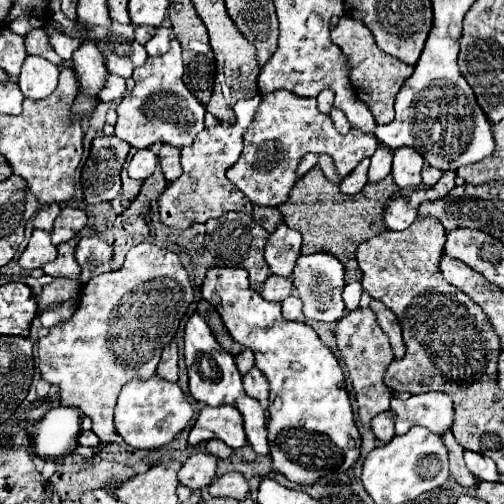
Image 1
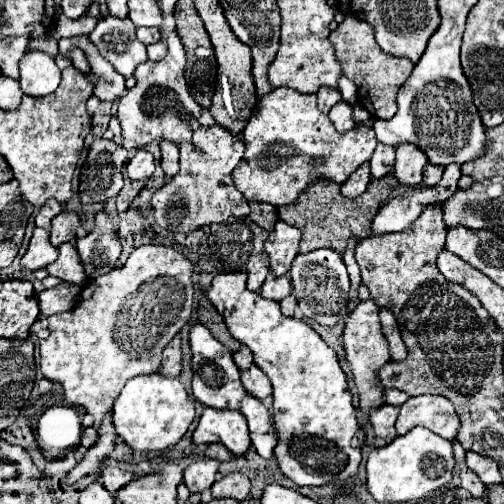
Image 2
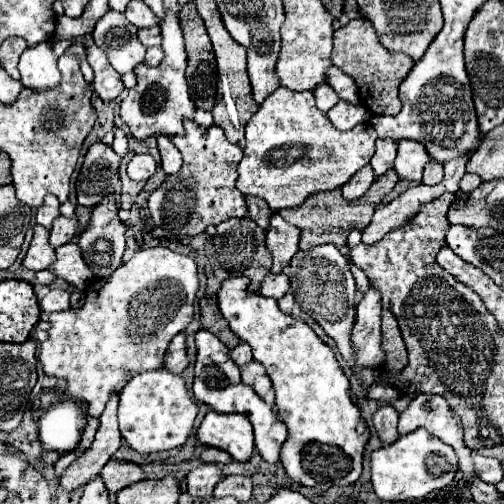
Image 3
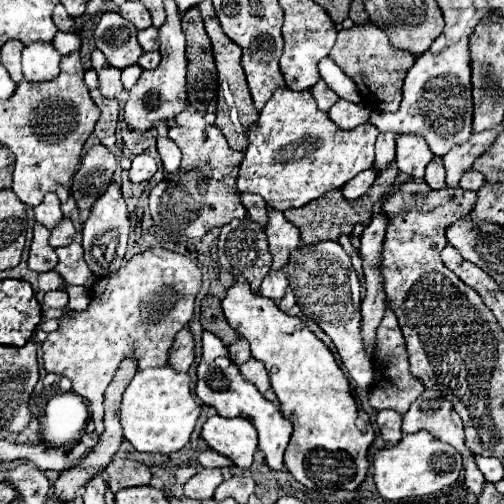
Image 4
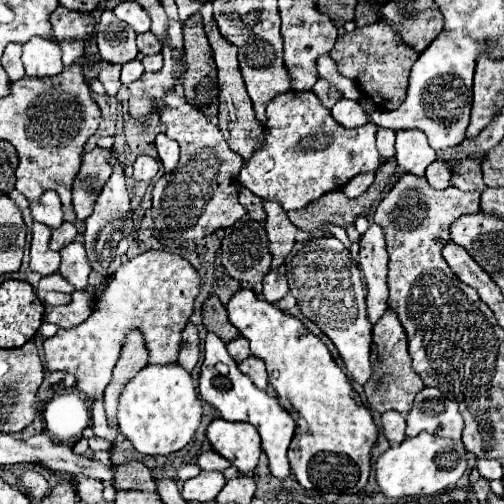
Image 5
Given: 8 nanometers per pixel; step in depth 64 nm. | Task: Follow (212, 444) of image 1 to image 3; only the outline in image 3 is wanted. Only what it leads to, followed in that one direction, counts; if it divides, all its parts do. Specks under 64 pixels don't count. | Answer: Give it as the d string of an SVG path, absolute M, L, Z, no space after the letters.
M206 448L200 454L200 460L208 462L208 464L228 464L228 462L232 462L232 458L224 450L218 450L218 448Z

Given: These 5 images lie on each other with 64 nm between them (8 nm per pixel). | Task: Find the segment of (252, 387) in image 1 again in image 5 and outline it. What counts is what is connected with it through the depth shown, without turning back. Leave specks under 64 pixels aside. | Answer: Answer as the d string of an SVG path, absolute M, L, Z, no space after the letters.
M248 356L246 360L242 360L238 364L238 370L242 374L246 374L260 390L266 390L266 386L268 386L268 374L266 374L266 366L264 366L264 362L260 358Z

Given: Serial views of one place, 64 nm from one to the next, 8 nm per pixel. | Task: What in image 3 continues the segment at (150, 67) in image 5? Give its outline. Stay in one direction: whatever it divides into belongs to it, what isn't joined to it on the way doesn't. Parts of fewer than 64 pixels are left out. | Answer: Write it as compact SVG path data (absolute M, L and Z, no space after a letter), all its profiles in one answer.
M152 46L152 48L148 48L148 50L146 50L146 56L144 56L144 60L142 60L142 62L144 62L146 66L158 66L162 58L164 58L162 48L160 48L160 46Z

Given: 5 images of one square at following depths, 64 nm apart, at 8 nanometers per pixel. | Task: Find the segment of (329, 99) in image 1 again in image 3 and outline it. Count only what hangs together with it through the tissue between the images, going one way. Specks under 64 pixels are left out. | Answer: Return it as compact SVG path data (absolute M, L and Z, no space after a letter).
M318 84L316 88L314 88L314 96L316 96L316 106L318 106L318 110L322 110L322 112L328 112L340 98L338 98L338 94L328 86L328 84Z

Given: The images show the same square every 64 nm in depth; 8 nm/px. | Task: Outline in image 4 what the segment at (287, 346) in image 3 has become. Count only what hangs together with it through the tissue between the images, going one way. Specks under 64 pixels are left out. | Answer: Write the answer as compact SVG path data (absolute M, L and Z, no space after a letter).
M234 284L222 308L228 324L250 342L252 358L264 362L270 384L280 400L280 410L294 422L294 432L284 454L288 472L308 490L356 490L368 474L368 448L374 438L362 438L356 426L358 406L348 378L336 364L330 348L308 326L282 312L274 300L254 294L248 284Z

